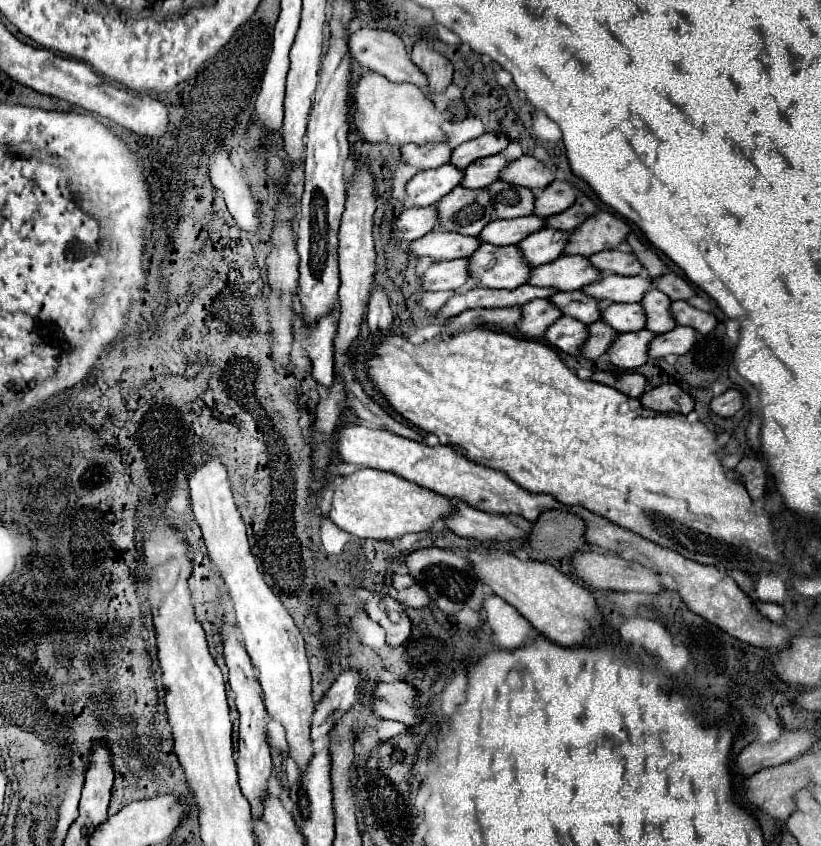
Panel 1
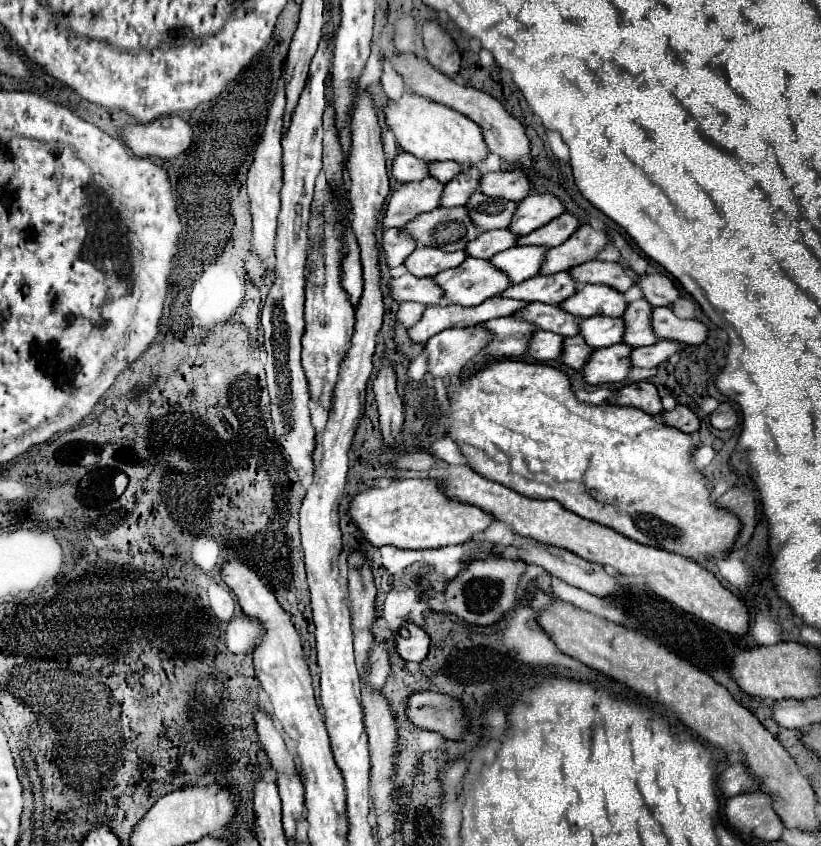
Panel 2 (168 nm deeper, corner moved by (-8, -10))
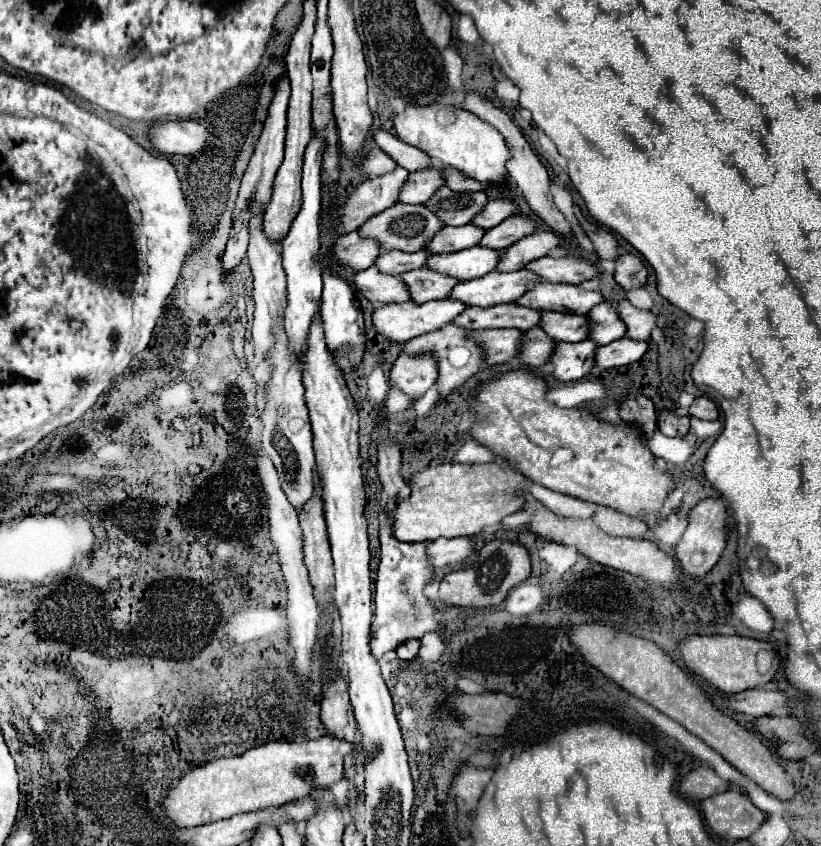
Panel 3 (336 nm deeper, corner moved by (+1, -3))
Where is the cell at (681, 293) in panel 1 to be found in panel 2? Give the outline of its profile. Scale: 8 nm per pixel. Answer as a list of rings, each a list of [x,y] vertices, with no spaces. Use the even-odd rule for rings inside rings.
[[[652,272],[648,276],[640,276],[638,284],[640,284],[646,300],[654,306],[670,306],[680,298],[680,290],[668,276]]]

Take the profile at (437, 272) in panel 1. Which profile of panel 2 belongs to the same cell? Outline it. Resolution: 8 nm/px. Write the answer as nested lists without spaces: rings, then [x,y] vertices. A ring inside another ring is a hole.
[[[404,274],[400,278],[390,280],[390,294],[398,302],[414,300],[426,306],[436,306],[442,300],[442,288],[434,284],[434,278],[416,278],[412,274]]]

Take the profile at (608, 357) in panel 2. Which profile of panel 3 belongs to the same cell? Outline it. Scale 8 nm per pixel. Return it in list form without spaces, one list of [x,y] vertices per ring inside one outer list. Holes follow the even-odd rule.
[[[589,339],[579,343],[555,343],[549,363],[553,365],[553,377],[569,383],[585,377],[593,369],[597,345]]]

